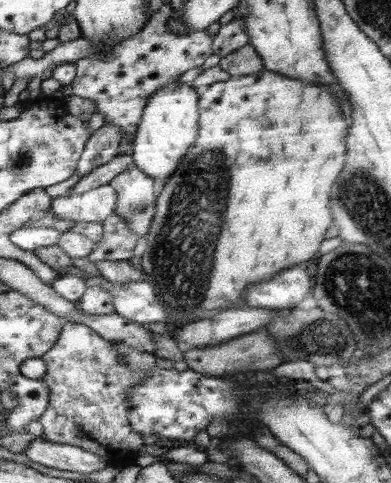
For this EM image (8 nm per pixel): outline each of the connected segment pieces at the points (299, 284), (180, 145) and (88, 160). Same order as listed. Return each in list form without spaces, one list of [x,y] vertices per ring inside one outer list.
[[[304,266],[290,268],[286,272],[277,272],[270,280],[251,284],[244,300],[252,308],[292,311],[306,298],[312,286],[314,282]]]
[[[178,78],[155,93],[147,100],[138,124],[131,152],[134,165],[156,181],[160,188],[168,183],[177,172],[182,159],[198,140],[200,132],[200,96],[190,83],[180,83]]]
[[[104,124],[98,128],[85,145],[85,151],[82,152],[81,159],[78,160],[77,172],[74,174],[82,180],[94,168],[110,163],[110,160],[117,156],[120,141],[122,141],[122,128],[120,126]]]

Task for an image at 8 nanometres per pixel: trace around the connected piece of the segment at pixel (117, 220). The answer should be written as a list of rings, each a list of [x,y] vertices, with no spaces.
[[[114,211],[101,223],[104,236],[101,242],[96,244],[95,250],[88,254],[89,262],[100,260],[128,261],[134,257],[134,249],[138,244],[139,236],[129,229],[125,218]]]

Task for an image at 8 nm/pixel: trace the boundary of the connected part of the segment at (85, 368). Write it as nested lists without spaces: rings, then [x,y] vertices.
[[[67,322],[61,331],[57,344],[41,357],[46,365],[42,380],[49,386],[49,405],[39,418],[43,424],[43,437],[53,443],[69,444],[93,452],[107,460],[107,466],[126,466],[129,459],[138,457],[138,449],[144,445],[143,436],[133,431],[129,423],[129,404],[126,401],[132,389],[139,385],[151,372],[147,368],[132,370],[123,362],[123,354],[113,348],[112,341],[90,330],[85,324]]]

